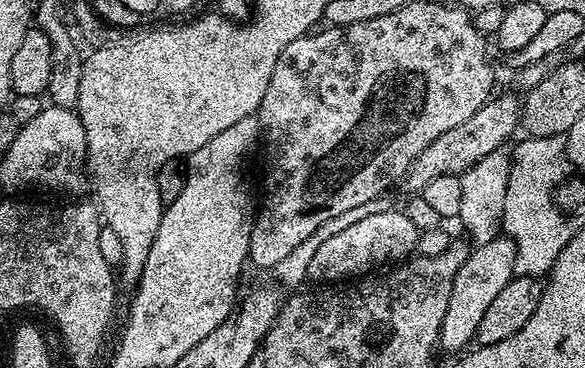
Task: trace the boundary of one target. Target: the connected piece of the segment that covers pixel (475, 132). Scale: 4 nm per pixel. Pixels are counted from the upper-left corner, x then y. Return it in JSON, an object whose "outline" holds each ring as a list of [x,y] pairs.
{"outline":[[[513,92],[510,93],[504,94],[503,97],[491,96],[486,105],[480,107],[476,115],[472,115],[472,119],[460,123],[460,127],[452,127],[452,131],[444,131],[440,139],[432,139],[432,143],[428,143],[428,147],[412,166],[415,190],[422,190],[425,185],[432,183],[432,179],[445,173],[463,175],[469,172],[474,164],[480,163],[486,155],[491,155],[506,145],[505,141],[513,135],[516,127],[519,128],[521,122],[521,102]]]}

